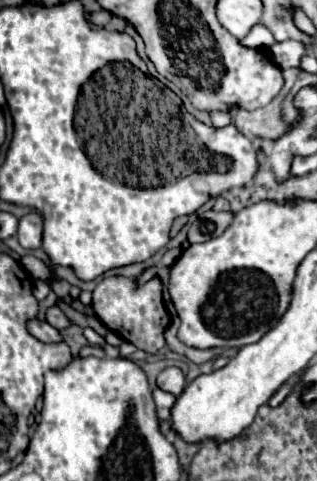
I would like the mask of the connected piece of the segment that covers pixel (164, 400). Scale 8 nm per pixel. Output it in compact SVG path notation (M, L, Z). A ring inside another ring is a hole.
M159 388L153 390L153 396L155 396L159 420L169 422L169 420L171 420L171 408L173 408L173 404L175 404L175 396L173 396L173 394L167 394L167 392L159 390Z

